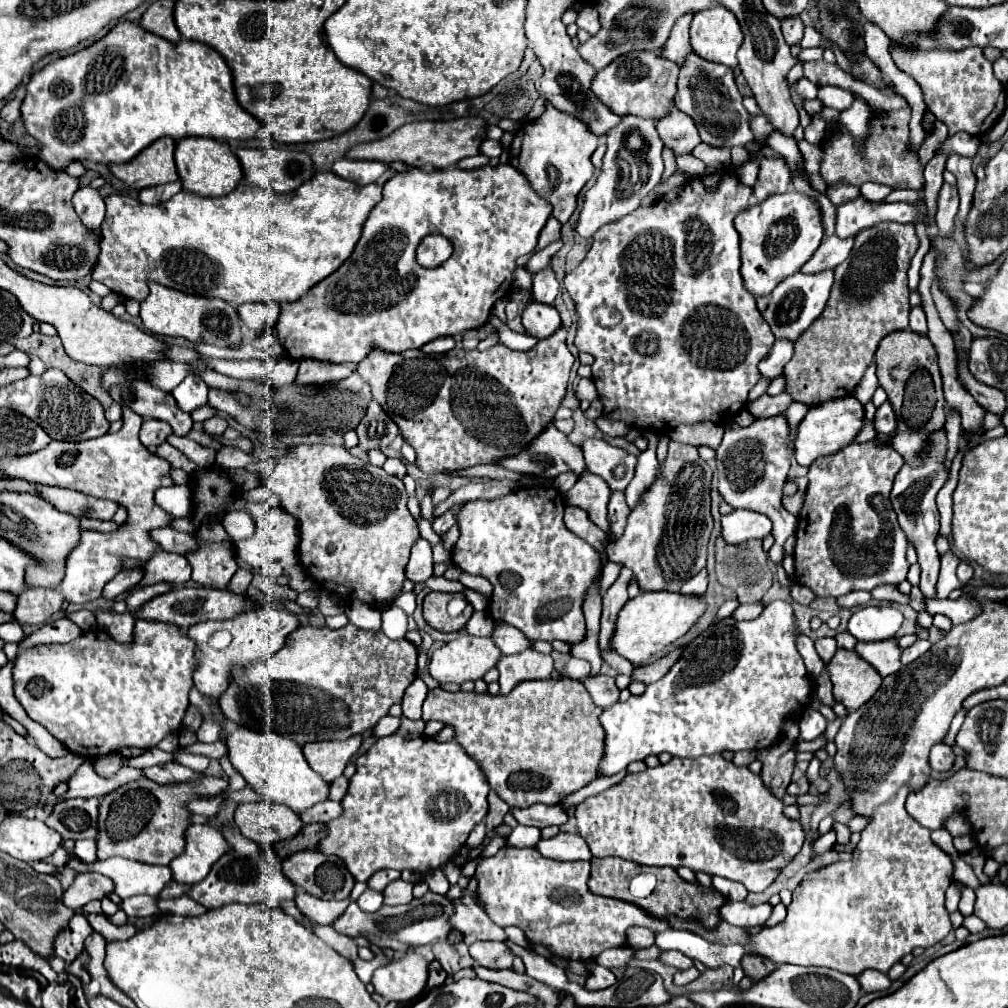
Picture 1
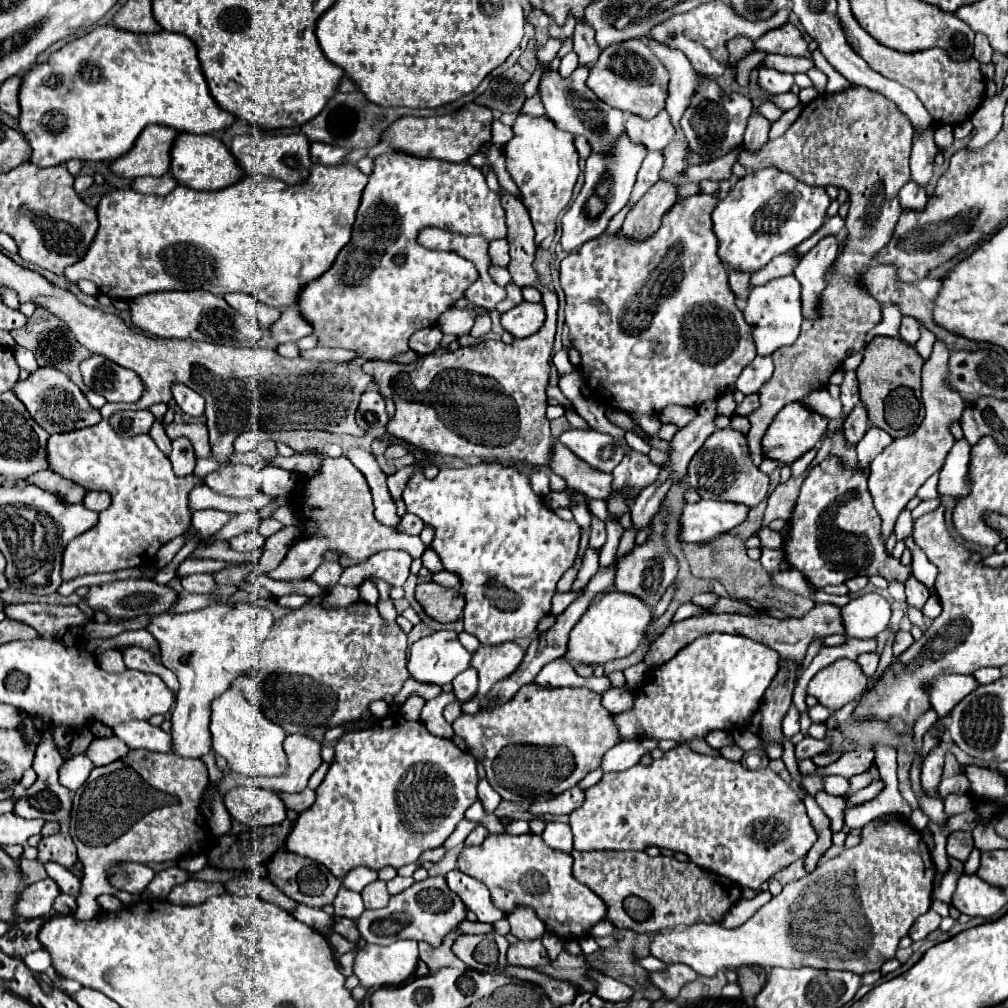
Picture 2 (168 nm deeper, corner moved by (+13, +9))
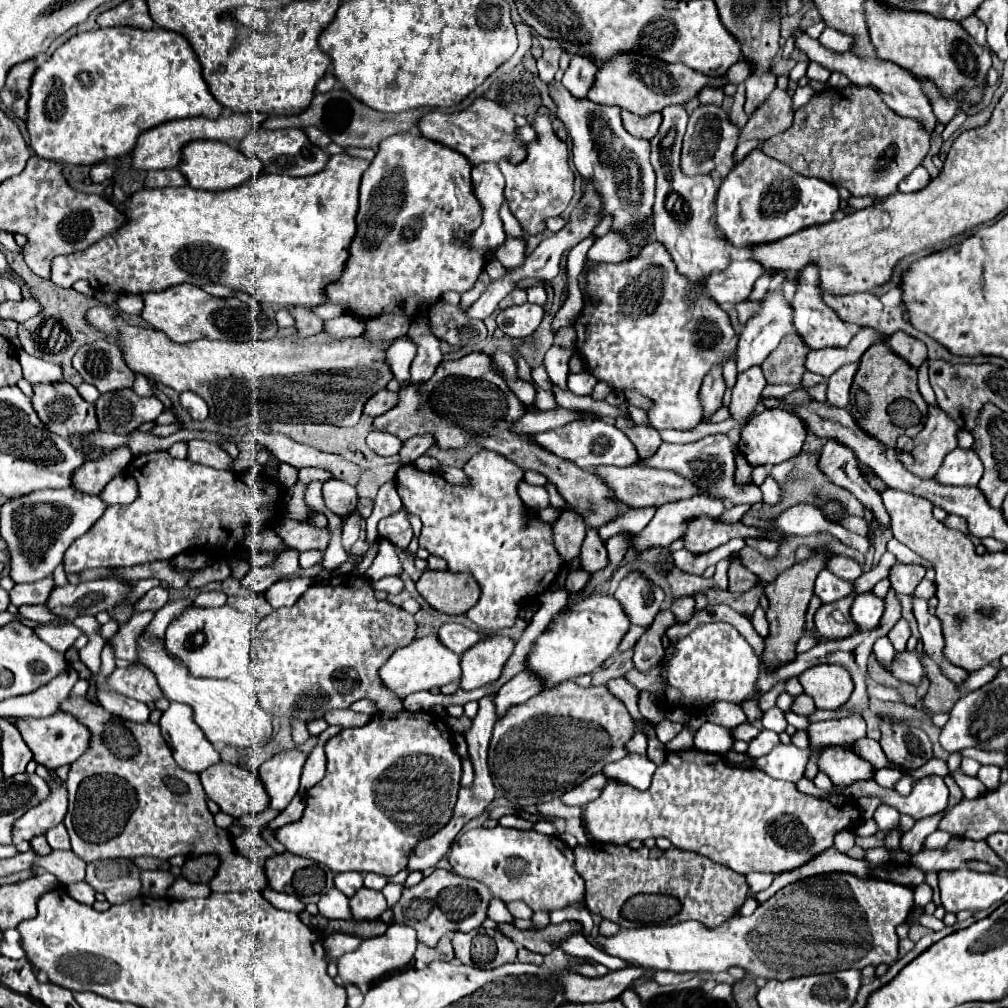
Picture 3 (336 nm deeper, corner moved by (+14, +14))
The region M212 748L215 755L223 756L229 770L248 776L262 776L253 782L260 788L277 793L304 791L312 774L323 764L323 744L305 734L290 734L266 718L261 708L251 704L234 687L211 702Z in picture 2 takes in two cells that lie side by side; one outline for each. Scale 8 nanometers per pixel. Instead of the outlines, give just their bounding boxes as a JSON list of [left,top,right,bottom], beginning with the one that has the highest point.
[[211,687,288,777],[253,734,323,793]]

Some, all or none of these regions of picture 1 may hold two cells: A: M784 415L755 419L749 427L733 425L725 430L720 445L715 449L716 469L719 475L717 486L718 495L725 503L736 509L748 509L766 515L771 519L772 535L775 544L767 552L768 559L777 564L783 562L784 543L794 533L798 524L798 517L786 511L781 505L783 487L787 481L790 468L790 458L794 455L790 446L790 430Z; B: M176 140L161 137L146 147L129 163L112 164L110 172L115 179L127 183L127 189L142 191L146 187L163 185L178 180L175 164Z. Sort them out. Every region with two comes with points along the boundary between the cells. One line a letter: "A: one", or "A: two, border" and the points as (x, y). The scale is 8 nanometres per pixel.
A: one
B: one

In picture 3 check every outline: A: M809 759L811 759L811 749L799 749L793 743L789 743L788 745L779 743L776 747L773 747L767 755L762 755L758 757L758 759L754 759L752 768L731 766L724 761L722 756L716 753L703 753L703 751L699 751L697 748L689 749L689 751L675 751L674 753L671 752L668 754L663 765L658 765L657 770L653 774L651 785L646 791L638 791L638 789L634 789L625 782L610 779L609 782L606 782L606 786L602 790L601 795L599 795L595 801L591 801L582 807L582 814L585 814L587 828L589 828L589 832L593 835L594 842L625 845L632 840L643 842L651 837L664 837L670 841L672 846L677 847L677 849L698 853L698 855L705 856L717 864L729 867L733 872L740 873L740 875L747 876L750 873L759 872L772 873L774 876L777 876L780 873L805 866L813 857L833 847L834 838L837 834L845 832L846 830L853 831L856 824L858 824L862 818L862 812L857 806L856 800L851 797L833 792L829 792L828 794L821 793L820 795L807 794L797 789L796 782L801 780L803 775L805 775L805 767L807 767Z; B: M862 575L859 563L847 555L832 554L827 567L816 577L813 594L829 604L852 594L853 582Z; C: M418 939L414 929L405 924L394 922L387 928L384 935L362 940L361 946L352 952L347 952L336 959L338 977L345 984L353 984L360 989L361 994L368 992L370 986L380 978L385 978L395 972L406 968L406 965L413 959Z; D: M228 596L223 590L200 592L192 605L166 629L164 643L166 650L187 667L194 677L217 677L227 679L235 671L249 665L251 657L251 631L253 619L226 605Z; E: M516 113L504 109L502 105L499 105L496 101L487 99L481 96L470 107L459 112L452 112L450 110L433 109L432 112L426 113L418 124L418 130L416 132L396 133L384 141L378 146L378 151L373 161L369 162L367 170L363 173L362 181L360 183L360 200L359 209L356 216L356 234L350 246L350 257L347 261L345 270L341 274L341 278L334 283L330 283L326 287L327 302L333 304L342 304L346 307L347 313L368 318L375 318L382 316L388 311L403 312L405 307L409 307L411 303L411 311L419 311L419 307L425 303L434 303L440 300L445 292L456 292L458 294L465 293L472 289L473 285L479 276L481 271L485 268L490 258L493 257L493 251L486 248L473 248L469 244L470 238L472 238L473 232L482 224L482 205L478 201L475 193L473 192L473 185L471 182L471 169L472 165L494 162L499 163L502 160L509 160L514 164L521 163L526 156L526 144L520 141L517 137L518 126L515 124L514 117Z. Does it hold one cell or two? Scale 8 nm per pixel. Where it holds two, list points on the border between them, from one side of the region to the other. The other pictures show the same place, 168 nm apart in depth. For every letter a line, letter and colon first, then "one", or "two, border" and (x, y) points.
A: two, border (752, 768), (758, 768), (775, 778), (795, 782)
B: two, border (826, 568), (839, 576), (852, 582)
C: one
D: two, border (192, 604), (201, 607), (225, 605)
E: two, border (417, 131), (438, 142), (442, 142), (454, 150), (458, 150), (472, 164)

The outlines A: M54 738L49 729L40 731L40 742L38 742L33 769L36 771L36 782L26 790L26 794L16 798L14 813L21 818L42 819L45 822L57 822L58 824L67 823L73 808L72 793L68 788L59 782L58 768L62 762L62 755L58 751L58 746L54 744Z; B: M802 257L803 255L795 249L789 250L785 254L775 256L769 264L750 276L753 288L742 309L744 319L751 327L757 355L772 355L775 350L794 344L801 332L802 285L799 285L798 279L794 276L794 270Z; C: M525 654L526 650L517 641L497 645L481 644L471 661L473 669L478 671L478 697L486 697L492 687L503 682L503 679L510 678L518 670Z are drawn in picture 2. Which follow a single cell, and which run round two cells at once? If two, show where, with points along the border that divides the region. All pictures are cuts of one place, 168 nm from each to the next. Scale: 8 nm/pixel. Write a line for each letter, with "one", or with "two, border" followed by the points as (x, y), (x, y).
A: one
B: two, border (793, 273), (769, 279), (753, 287)
C: one

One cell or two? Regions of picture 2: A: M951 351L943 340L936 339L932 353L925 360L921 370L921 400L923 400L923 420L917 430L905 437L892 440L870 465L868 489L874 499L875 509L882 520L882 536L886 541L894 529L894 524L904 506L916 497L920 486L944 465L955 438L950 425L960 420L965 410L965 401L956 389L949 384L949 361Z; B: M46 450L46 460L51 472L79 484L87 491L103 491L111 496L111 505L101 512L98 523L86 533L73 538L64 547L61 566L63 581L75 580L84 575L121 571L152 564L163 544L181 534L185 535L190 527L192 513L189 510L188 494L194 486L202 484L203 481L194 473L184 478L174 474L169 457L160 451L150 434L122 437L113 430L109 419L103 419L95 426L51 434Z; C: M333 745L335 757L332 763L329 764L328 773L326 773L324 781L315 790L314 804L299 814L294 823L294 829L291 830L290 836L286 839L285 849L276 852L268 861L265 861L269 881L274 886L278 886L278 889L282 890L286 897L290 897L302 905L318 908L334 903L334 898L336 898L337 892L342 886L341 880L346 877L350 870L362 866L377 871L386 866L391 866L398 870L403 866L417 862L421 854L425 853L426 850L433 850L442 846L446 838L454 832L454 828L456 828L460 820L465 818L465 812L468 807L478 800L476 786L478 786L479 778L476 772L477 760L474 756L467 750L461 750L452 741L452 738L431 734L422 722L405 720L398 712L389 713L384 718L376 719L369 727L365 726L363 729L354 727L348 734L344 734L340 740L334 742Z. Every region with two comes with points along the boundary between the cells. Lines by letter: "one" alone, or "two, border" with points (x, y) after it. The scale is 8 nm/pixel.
A: one
B: one
C: two, border (284, 849), (294, 854), (314, 859), (324, 865), (340, 881)

